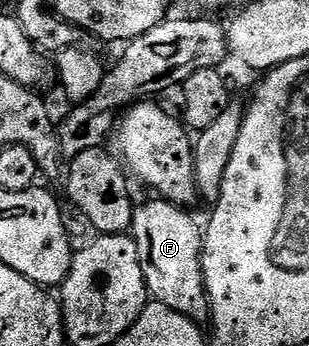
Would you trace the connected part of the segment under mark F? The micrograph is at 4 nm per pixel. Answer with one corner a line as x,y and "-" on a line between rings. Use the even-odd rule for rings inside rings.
153,200
135,208
132,226
147,294
157,304
172,307
172,311
192,321
205,322
210,316
210,298
206,295
206,283
202,279
203,230
186,214
189,212
185,208
171,201

